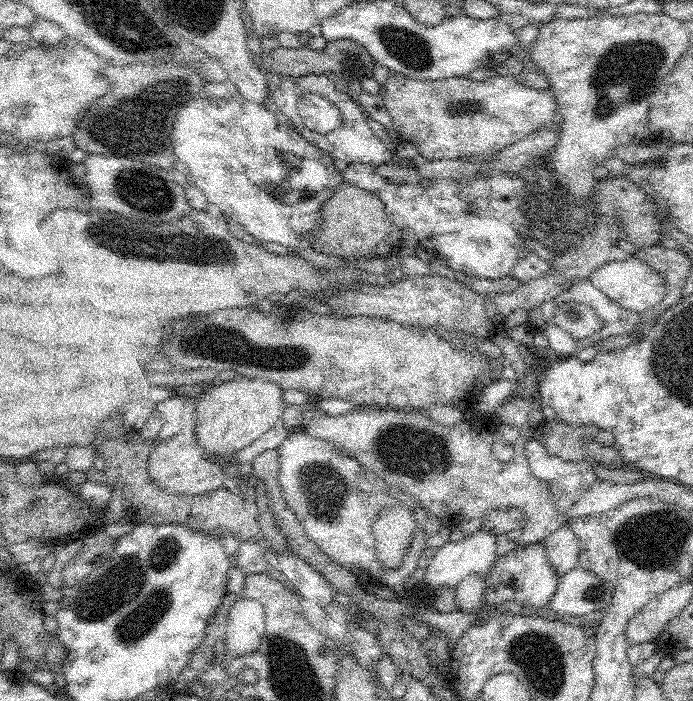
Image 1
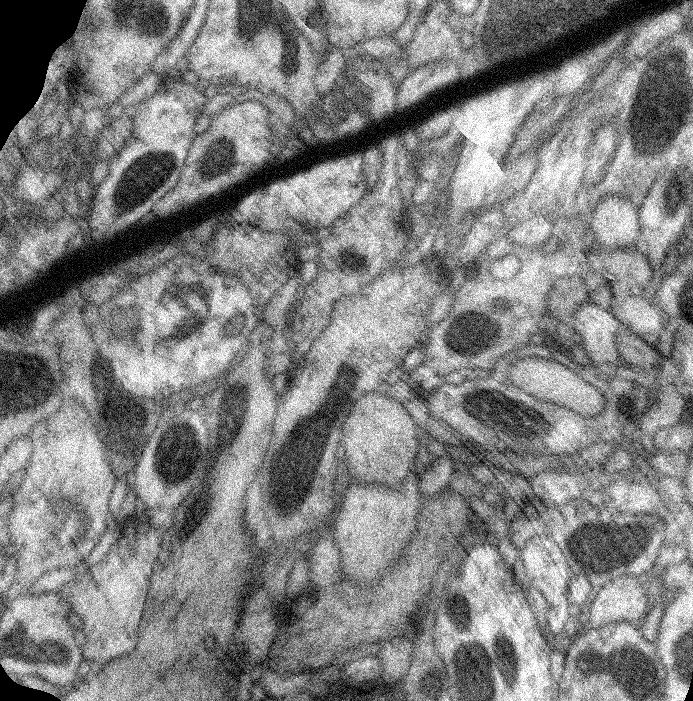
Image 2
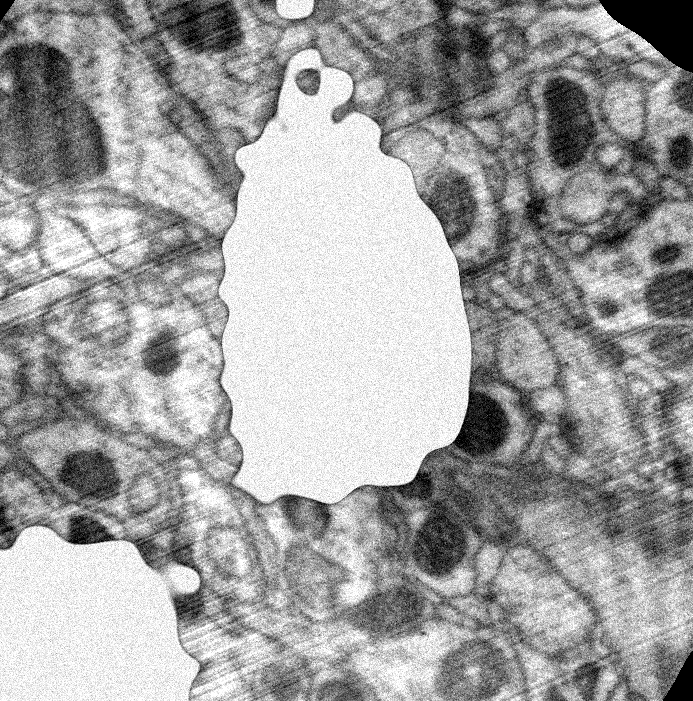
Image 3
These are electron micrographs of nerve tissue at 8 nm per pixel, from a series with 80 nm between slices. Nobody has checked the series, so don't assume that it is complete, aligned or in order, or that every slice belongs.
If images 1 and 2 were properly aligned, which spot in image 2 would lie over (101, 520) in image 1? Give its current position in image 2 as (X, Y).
(392, 673)

